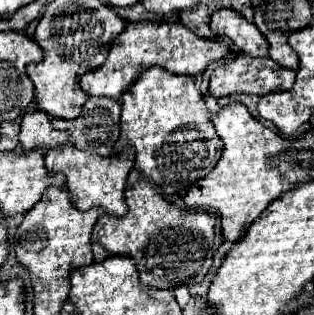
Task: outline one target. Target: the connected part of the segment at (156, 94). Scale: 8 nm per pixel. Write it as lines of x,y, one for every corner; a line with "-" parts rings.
149,68
131,88
125,90
125,94
121,96
121,106
121,136
115,142
115,152
121,152
125,146
133,146
137,152
135,168
153,184
159,184
159,188
171,186
175,190
189,190
219,162
223,142
213,128
211,114
205,106
203,92
195,86
195,78
171,74
165,68

